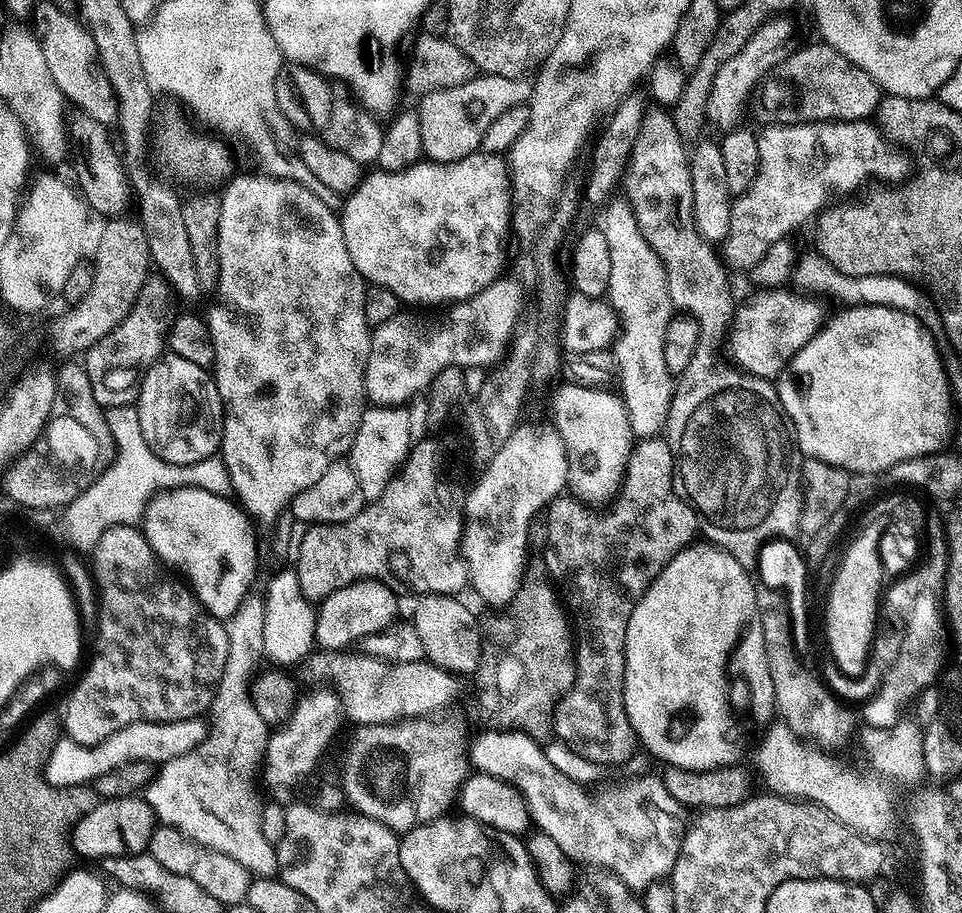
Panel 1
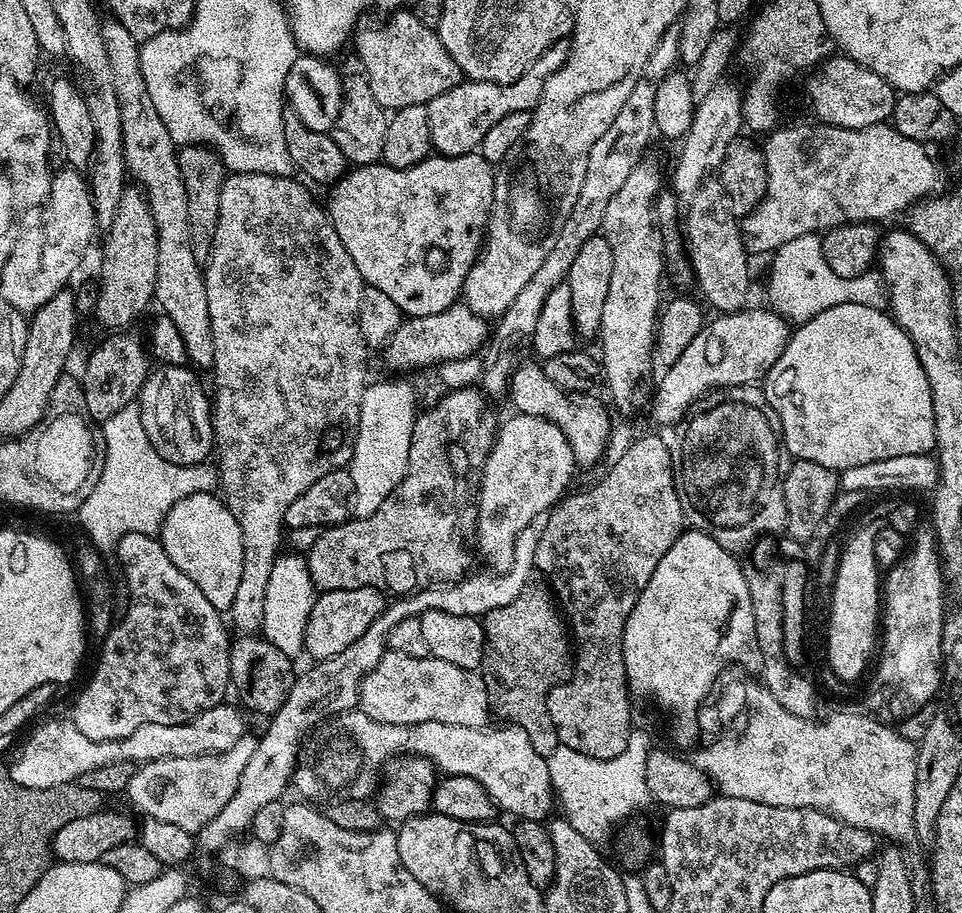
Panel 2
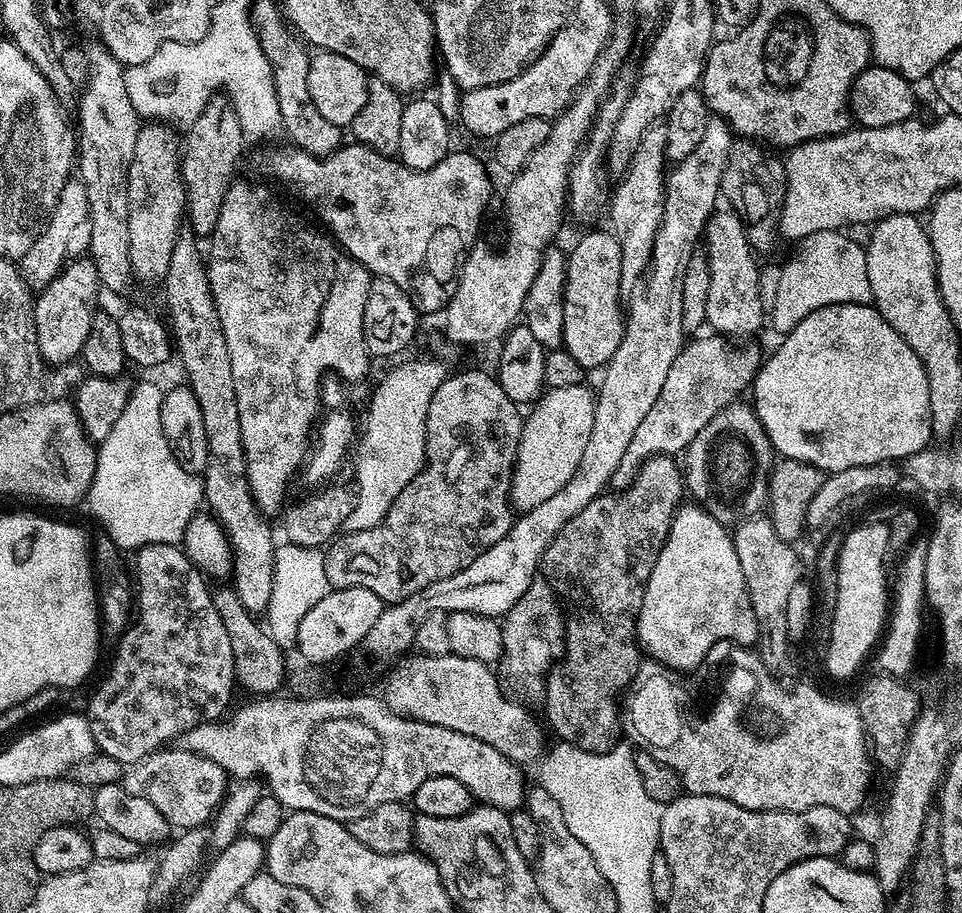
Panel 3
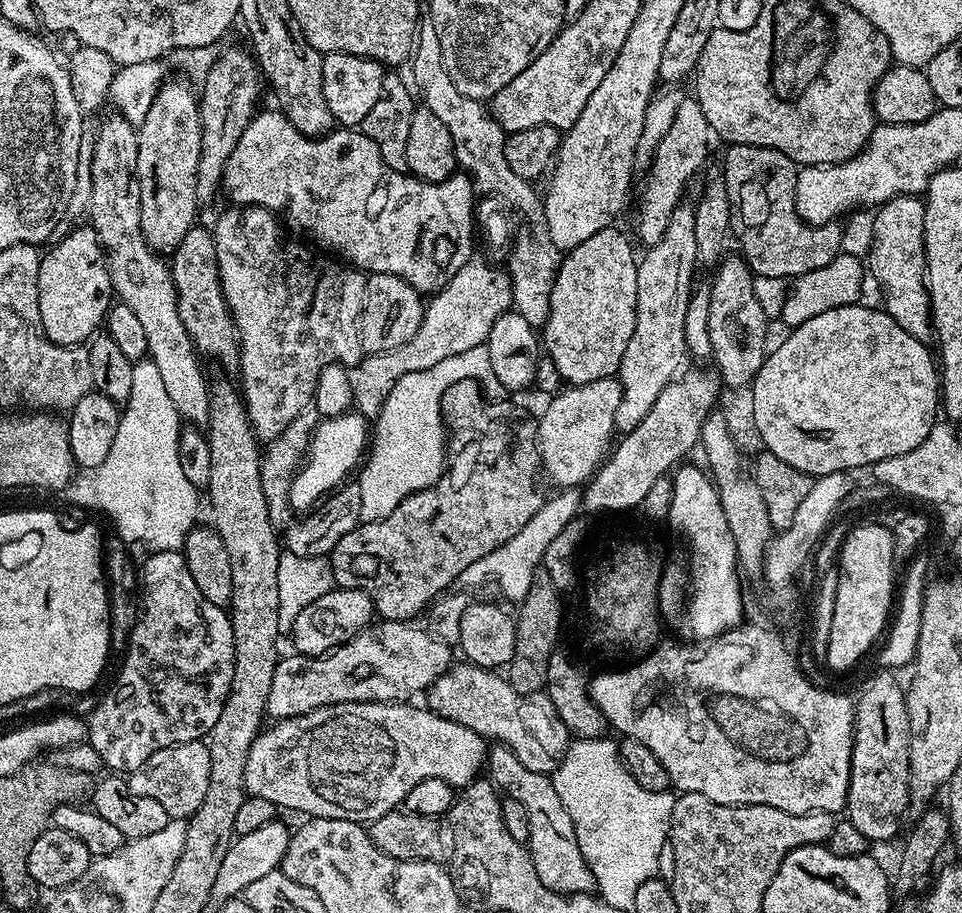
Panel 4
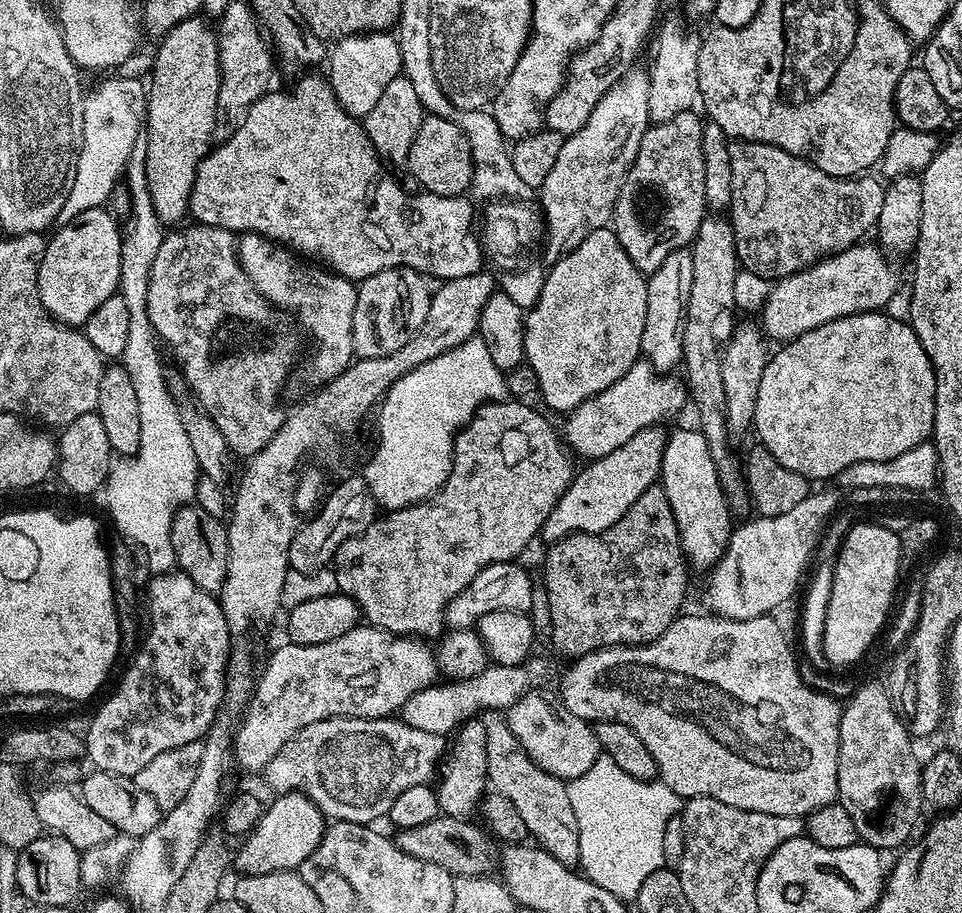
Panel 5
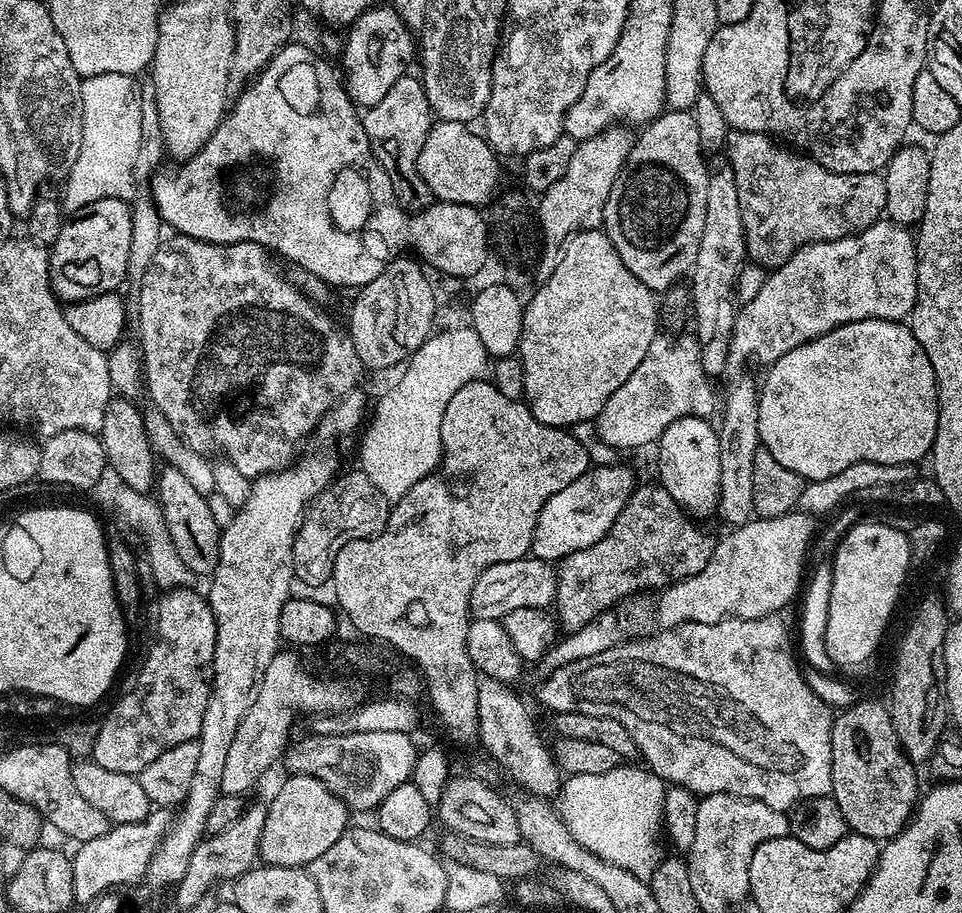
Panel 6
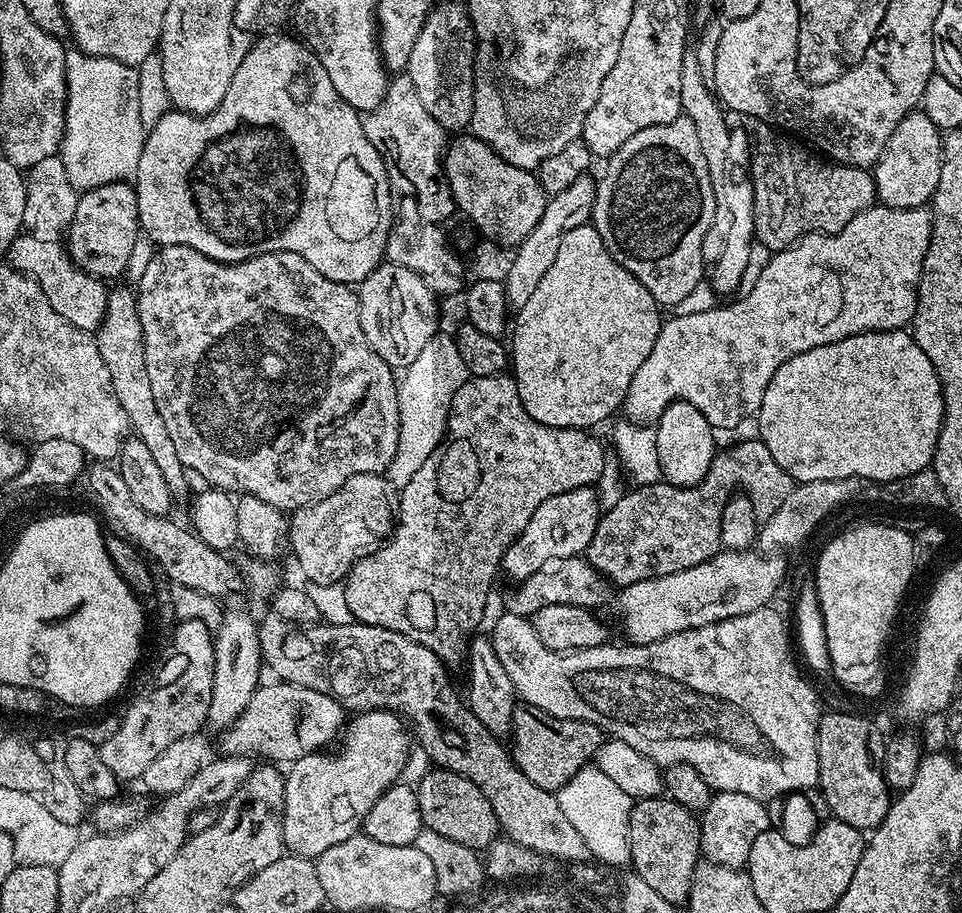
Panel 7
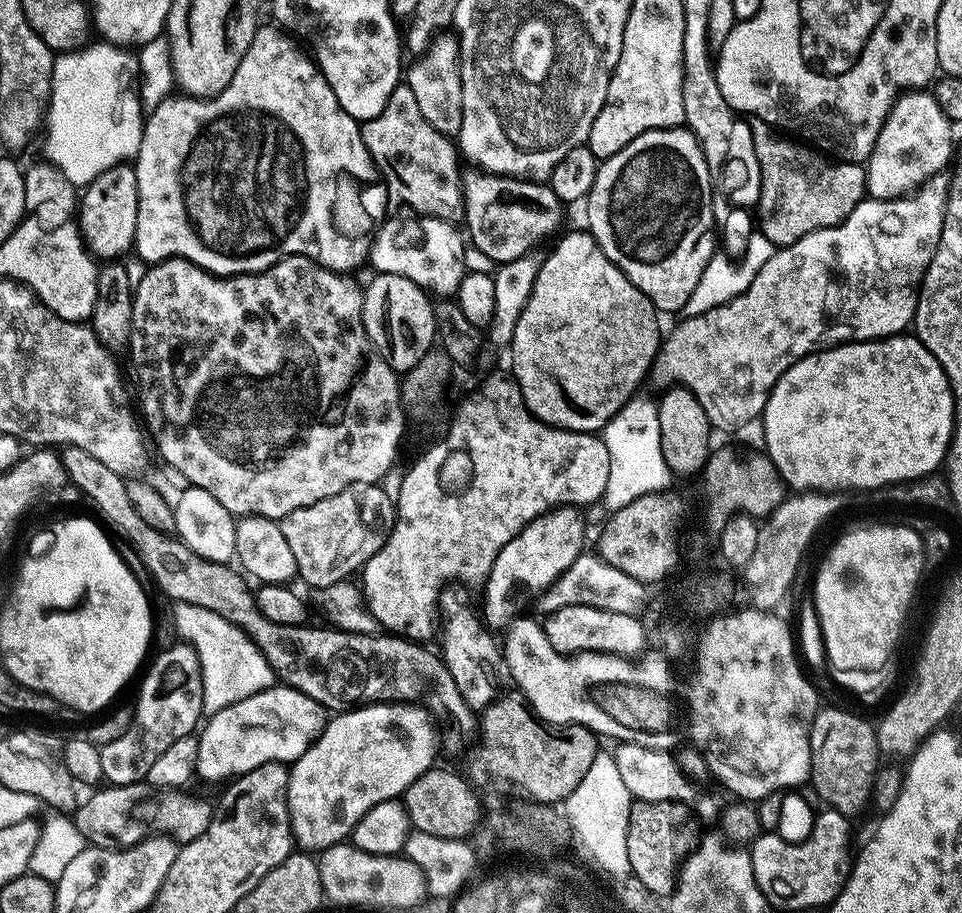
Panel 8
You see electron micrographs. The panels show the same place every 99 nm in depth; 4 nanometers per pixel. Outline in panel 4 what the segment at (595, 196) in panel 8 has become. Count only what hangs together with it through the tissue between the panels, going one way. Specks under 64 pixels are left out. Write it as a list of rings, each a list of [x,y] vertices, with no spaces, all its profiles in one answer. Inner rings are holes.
[[[686,98],[682,106],[678,106],[678,114],[674,114],[674,122],[670,130],[666,130],[666,138],[662,138],[652,158],[652,167],[647,173],[648,185],[640,196],[640,209],[636,212],[636,232],[644,246],[660,241],[670,214],[681,203],[683,196],[680,195],[683,194],[688,179],[699,170],[700,163],[708,154],[708,136],[710,137],[710,129],[706,114],[702,114],[702,106],[698,106],[695,98]]]

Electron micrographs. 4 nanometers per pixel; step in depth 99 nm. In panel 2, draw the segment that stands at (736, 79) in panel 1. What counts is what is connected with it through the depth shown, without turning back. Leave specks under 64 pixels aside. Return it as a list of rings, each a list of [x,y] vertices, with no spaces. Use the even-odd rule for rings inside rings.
[[[721,82],[714,85],[705,96],[699,97],[694,122],[679,145],[680,157],[672,174],[671,187],[681,201],[690,201],[698,186],[702,186],[719,169],[720,163],[726,158],[726,146],[730,146],[730,142],[741,135],[740,128],[744,127],[744,98],[739,87],[736,89],[732,84]]]

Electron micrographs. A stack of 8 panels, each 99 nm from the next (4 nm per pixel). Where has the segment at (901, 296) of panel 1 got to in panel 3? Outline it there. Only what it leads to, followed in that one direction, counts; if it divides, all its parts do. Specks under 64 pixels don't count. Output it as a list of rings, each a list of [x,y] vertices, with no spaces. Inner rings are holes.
[[[836,229],[806,236],[799,243],[798,252],[785,265],[781,265],[777,297],[768,312],[770,326],[772,324],[779,334],[787,334],[802,318],[826,305],[871,303],[865,247],[844,234]]]

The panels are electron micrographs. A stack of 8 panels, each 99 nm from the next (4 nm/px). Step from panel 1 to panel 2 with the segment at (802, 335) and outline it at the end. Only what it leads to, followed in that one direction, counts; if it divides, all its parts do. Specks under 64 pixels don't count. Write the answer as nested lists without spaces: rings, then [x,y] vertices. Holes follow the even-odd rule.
[[[745,306],[739,312],[713,315],[713,320],[711,317],[705,323],[704,328],[690,343],[690,346],[686,347],[680,359],[663,369],[664,377],[661,378],[660,385],[656,388],[656,398],[652,402],[652,416],[658,423],[679,425],[692,405],[713,390],[733,388],[739,384],[756,384],[763,381],[768,371],[774,366],[774,362],[780,360],[784,347],[788,345],[790,324],[771,307],[752,307]]]

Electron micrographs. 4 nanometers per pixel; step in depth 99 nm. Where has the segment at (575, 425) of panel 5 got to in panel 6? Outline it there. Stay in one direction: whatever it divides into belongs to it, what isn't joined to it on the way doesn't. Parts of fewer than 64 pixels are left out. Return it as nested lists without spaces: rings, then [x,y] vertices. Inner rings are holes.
[[[658,334],[646,350],[646,358],[638,362],[638,370],[610,394],[594,421],[596,432],[612,448],[640,448],[643,444],[655,445],[660,435],[683,416],[717,415],[718,400],[712,389],[713,381],[704,375],[700,361],[700,345],[695,335],[680,336],[676,341]]]

